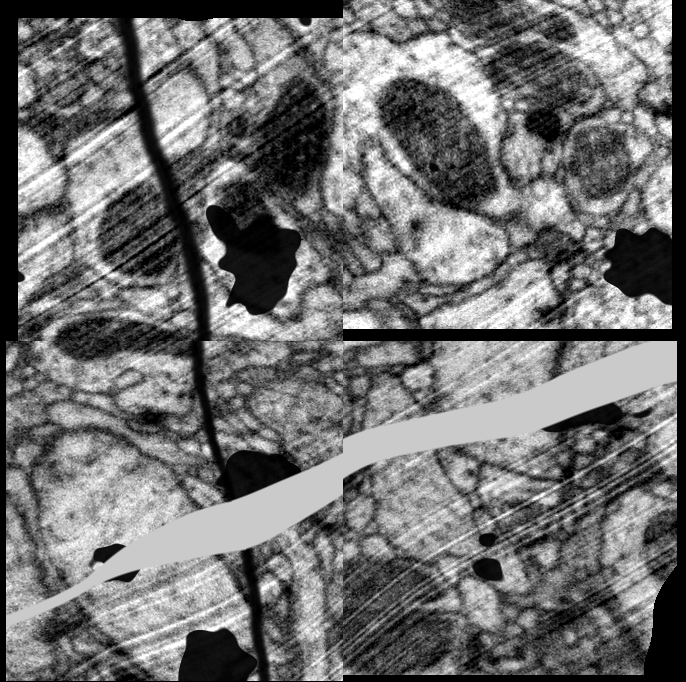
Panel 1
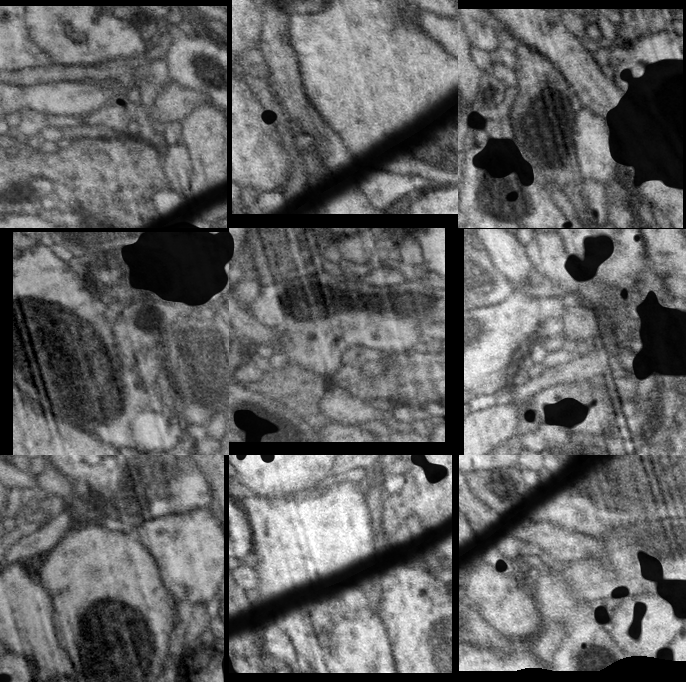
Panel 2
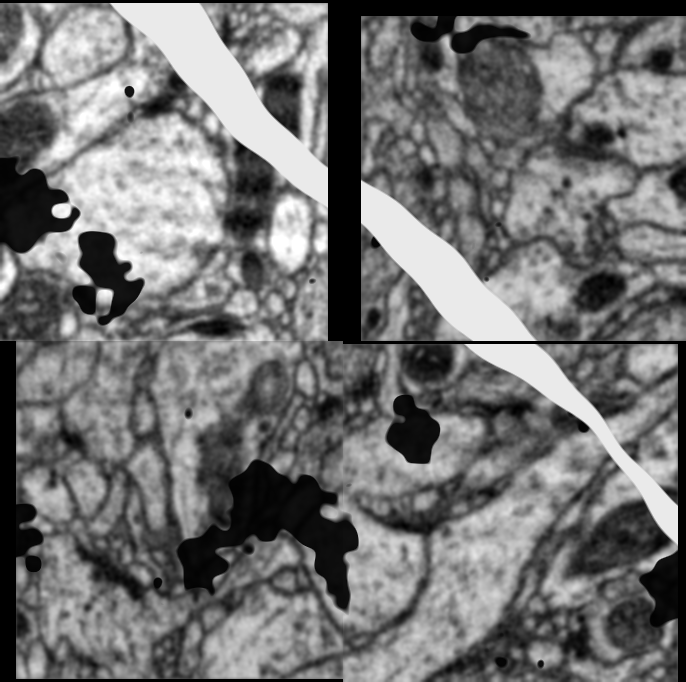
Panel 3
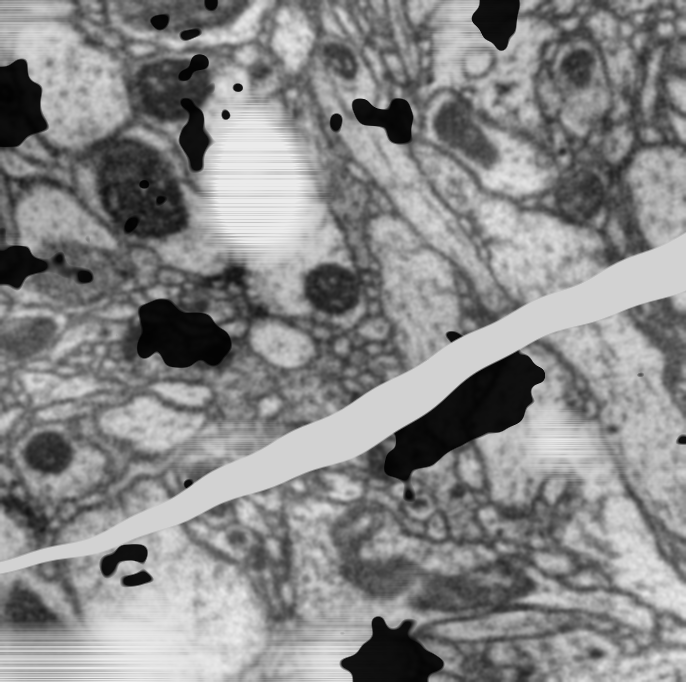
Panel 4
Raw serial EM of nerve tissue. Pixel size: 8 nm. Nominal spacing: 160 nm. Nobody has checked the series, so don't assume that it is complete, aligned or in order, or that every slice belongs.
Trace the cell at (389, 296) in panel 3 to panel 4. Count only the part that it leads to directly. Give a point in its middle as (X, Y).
(284, 347)

